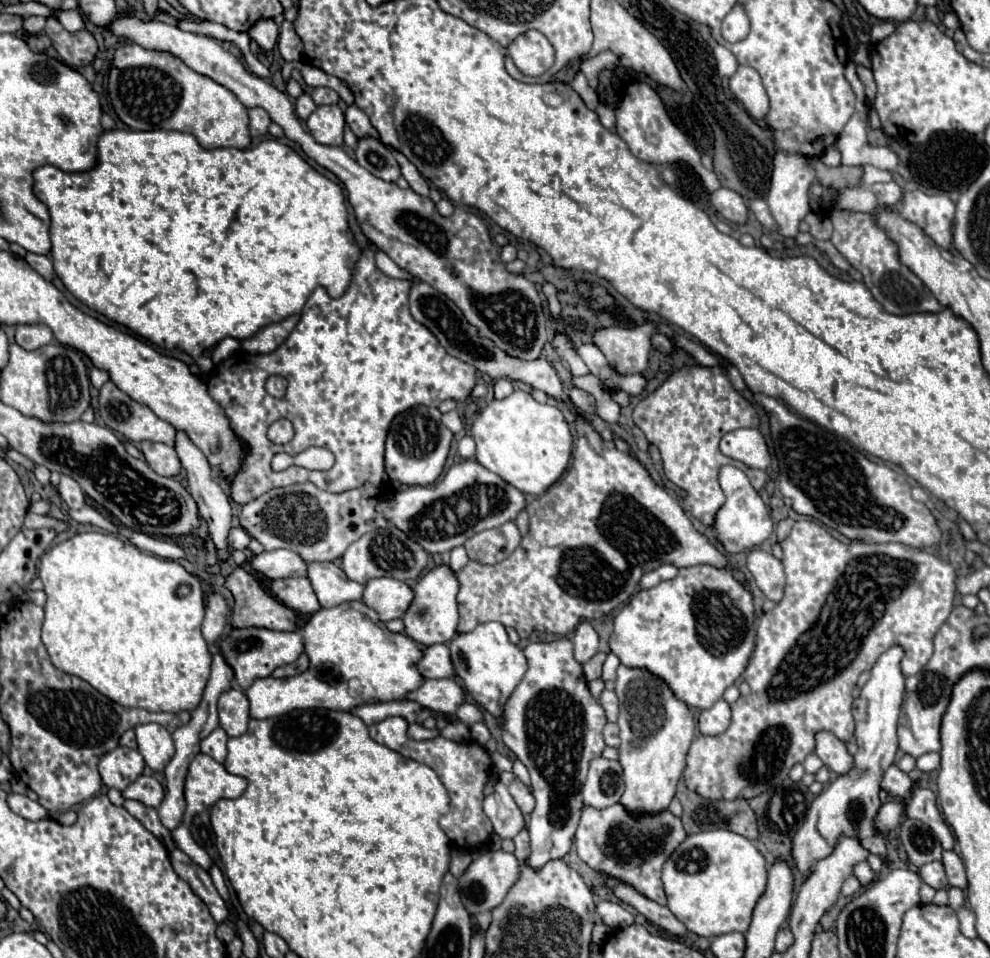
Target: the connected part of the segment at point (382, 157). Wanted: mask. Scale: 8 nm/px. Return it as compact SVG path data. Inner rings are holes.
M376 137L358 139L354 155L356 155L356 161L364 169L372 171L372 175L376 175L376 177L380 177L384 181L396 181L400 177L400 165L396 163L394 155Z

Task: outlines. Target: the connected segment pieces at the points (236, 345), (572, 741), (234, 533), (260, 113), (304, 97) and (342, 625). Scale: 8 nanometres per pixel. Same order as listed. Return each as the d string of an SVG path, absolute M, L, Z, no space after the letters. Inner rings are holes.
M224 339L214 351L212 351L212 363L214 365L218 365L218 363L222 363L224 359L228 359L230 355L234 355L236 351L240 349L240 341L236 341L236 339Z
M564 637L564 639L548 641L548 643L530 643L522 651L528 661L528 671L504 705L502 741L526 765L530 779L532 779L536 807L528 821L530 845L532 845L528 865L542 867L544 863L548 863L552 859L562 859L570 851L570 845L572 845L572 839L574 839L574 833L578 827L578 819L580 819L580 813L584 807L580 787L586 779L590 761L594 757L598 757L606 747L606 743L602 739L606 715L604 715L604 709L598 705L598 701L588 691L586 677L582 673L582 665L574 659L574 649L572 649L570 639Z
M236 527L236 529L230 529L230 547L232 549L246 549L250 543L250 535L242 529L242 527Z
M254 107L254 109L248 109L248 117L250 117L250 135L252 137L262 137L268 133L268 125L272 123L268 113L262 109L262 107Z
M302 93L298 99L296 99L296 115L300 119L308 119L308 115L316 109L316 103L312 101L312 97L308 93Z
M350 601L332 609L316 611L304 627L304 645L310 657L310 667L304 673L289 678L269 676L258 679L250 689L246 689L250 701L250 717L268 719L294 709L312 707L352 711L354 707L366 703L406 699L408 693L416 691L424 683L424 677L454 677L454 665L450 659L450 649L446 645L430 645L422 657L420 647L408 635L392 633L386 629L386 625L382 629L378 613L366 607L362 601Z

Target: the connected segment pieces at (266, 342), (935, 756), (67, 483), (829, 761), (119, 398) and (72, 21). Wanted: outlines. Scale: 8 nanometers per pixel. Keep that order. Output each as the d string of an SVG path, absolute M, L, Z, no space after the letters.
M290 315L284 321L272 323L268 327L264 327L262 331L258 331L252 339L246 339L242 343L242 349L246 353L272 353L276 347L280 347L284 343L284 339L292 333L296 323L298 323L298 315Z
M924 753L916 759L916 767L922 771L934 771L940 765L940 753Z
M62 475L58 489L60 489L60 495L62 495L62 499L68 503L70 509L82 509L82 507L84 507L84 503L86 503L84 491L80 489L80 485L78 485L72 477Z
M818 731L814 735L816 747L814 747L814 755L822 759L822 763L832 769L838 775L844 775L850 771L852 767L852 755L846 751L844 743L832 735L830 731Z
M108 381L108 383L100 389L100 397L98 397L98 399L100 399L100 417L102 417L104 423L106 423L110 429L114 429L116 433L124 435L126 439L130 439L130 441L134 441L134 443L138 443L138 441L160 441L160 443L166 443L166 445L170 445L170 447L174 445L176 429L174 429L168 421L156 417L146 405L130 399L130 397L128 397L124 391L120 391L112 381Z
M58 11L58 21L68 29L68 31L80 31L84 27L84 21L78 11Z

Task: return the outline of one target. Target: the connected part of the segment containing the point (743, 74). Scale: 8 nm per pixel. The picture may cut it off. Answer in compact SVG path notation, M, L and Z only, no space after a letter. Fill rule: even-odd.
M738 67L728 85L754 119L764 119L764 115L768 113L768 95L760 83L760 75L756 73L756 69Z

